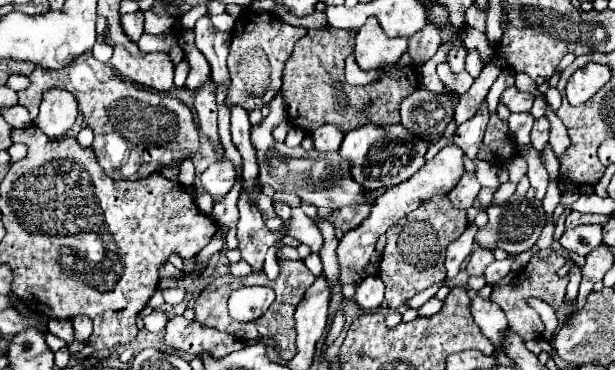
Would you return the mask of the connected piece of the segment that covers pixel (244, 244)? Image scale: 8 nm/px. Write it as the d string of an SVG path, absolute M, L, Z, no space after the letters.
M241 192L239 196L239 222L237 222L237 240L243 260L253 268L253 272L263 270L267 250L279 242L285 234L267 230L255 204L249 204L249 196Z

